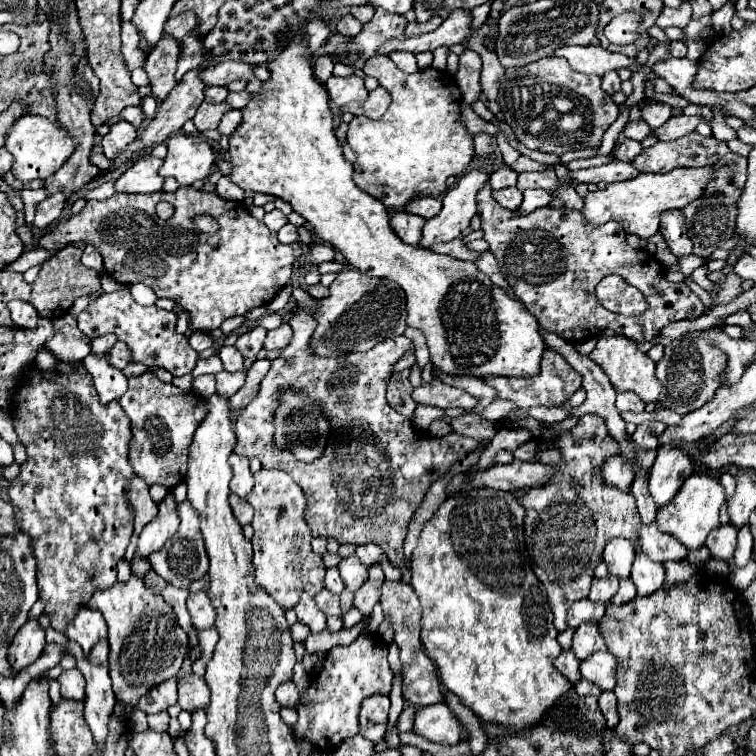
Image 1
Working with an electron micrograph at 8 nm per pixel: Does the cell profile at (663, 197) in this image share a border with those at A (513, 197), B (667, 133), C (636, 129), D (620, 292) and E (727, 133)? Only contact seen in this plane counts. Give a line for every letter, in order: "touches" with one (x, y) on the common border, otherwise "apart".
A: apart
B: apart
C: apart
D: apart
E: apart

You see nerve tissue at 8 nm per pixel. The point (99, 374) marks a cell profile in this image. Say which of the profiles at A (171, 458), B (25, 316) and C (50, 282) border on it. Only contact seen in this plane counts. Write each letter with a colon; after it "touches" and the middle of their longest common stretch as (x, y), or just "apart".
A: touches (125, 391)
B: apart
C: apart

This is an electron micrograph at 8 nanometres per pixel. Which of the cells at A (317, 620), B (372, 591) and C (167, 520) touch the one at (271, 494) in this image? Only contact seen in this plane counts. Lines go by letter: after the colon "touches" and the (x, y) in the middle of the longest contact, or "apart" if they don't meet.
A: touches (303, 594)
B: apart
C: apart

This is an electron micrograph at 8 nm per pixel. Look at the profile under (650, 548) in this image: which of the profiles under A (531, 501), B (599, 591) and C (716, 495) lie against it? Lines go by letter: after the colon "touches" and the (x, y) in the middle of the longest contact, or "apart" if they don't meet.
A: touches (637, 532)
B: apart
C: touches (671, 535)

